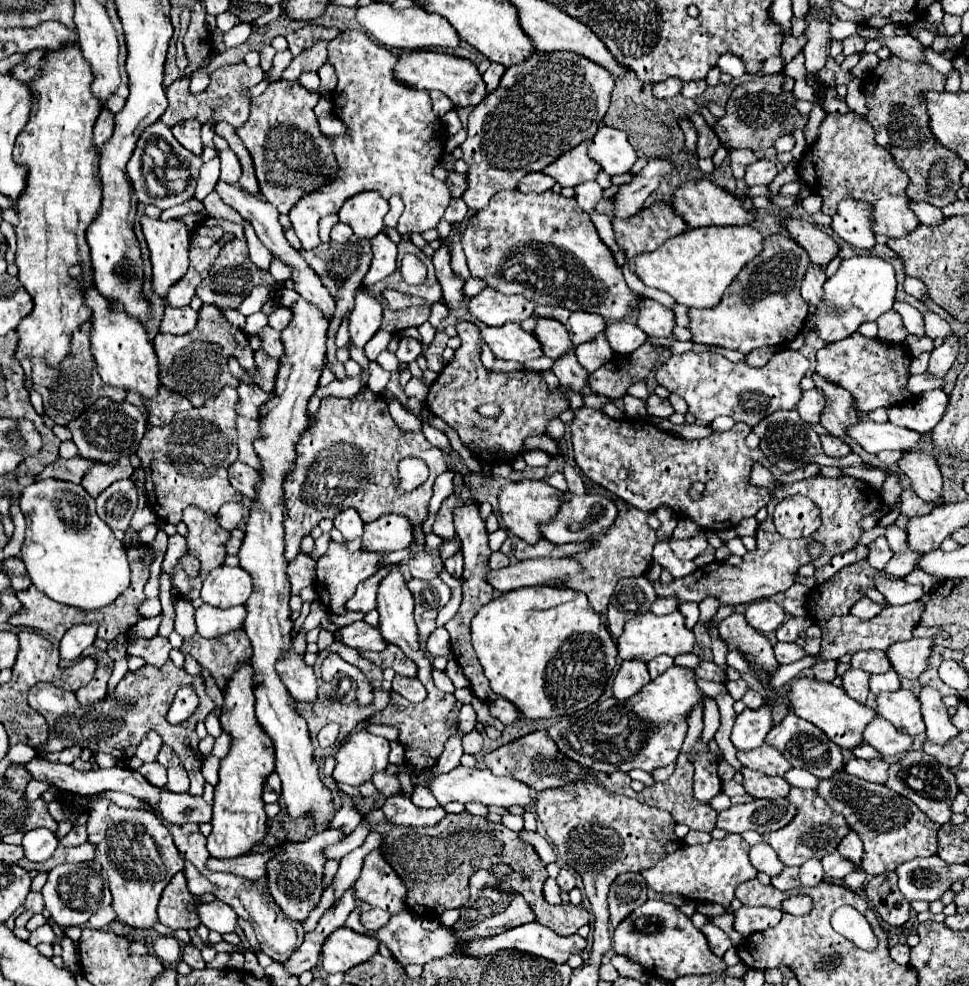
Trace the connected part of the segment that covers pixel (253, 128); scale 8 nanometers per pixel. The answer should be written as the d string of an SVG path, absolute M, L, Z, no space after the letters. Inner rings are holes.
M274 81L264 95L252 99L250 117L238 129L240 139L254 159L260 191L280 213L288 213L302 195L330 183L334 179L334 167L338 167L330 137L320 131L314 115L318 99L320 93L308 91L300 81Z

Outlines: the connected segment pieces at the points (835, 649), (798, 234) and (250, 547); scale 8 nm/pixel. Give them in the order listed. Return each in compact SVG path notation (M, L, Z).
M914 601L902 607L886 607L882 609L874 619L868 621L860 621L854 615L842 615L842 617L832 617L828 623L822 625L822 647L820 653L816 657L816 661L822 659L840 659L848 653L856 653L862 649L884 649L890 647L890 643L898 643L898 641L908 641L912 639L912 629L920 623L924 611L924 603L922 601Z
M788 219L786 229L794 241L798 241L810 255L810 261L824 267L834 257L838 257L836 241L824 233L820 227L804 221L804 219Z
M298 299L292 305L294 317L290 325L282 331L282 343L286 347L286 355L280 361L280 371L276 377L274 393L276 397L262 405L260 413L264 415L262 437L254 441L254 449L262 461L262 483L258 485L258 499L252 505L252 511L246 519L246 537L242 541L238 559L240 567L250 573L254 581L254 593L246 601L248 617L244 623L244 631L252 641L254 655L250 665L254 669L254 695L256 695L256 719L264 733L274 743L276 755L276 773L282 781L280 803L284 805L290 819L300 819L304 815L312 817L312 829L330 827L330 821L336 813L332 791L324 785L320 775L320 765L314 759L314 745L310 739L310 731L302 715L298 715L296 703L292 695L286 691L276 663L284 653L290 649L290 633L292 633L292 619L290 619L290 579L286 579L288 559L284 557L284 529L282 529L282 481L290 463L296 459L294 445L300 433L308 427L308 411L306 403L314 395L318 387L318 377L324 367L326 357L326 331L328 321L324 315L304 299Z

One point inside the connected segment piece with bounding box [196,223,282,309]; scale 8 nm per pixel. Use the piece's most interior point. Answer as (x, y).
(233, 276)

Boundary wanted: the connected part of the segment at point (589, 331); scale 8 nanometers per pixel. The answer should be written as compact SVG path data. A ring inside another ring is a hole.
M586 311L572 313L566 323L566 329L568 329L574 345L592 341L604 327L606 327L606 319L602 319L600 315L594 315L594 313L586 313Z

